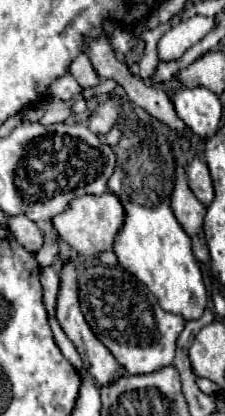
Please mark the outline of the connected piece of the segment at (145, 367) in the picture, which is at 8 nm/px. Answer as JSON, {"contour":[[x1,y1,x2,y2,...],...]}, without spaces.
{"contour":[[97,264,81,270,79,302,93,334,129,374,151,374,173,364,177,338,185,328,185,320,161,310,155,296,121,266,109,268]]}

